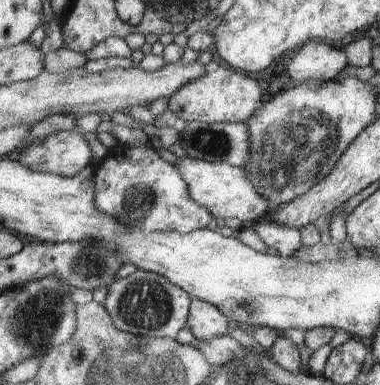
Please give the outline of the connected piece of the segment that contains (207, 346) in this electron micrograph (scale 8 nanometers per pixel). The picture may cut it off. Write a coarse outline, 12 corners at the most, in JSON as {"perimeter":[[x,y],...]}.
{"perimeter":[[230,336],[194,346],[215,369],[245,359],[247,351]]}

